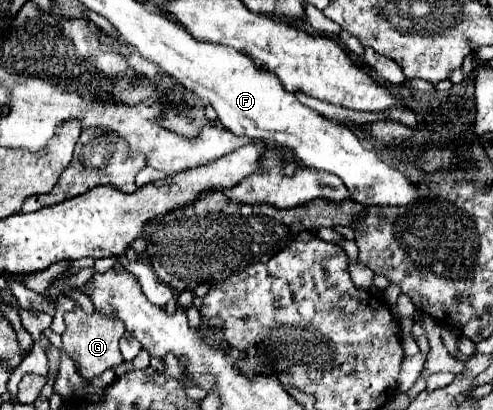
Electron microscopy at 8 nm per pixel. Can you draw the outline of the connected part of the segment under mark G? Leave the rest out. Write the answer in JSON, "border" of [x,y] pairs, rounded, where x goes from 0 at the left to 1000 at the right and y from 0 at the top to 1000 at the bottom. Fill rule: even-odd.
{"border":[[[156,751],[148,761],[132,761],[132,790],[136,805],[128,810],[128,849],[152,878],[160,912],[168,922],[193,922],[217,898],[249,883],[241,859],[241,824],[254,805],[245,785],[225,785],[225,776],[209,776],[201,761],[181,771],[164,751]]]}

